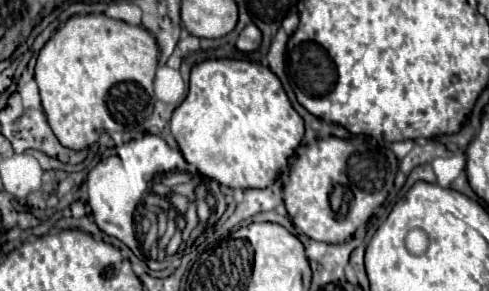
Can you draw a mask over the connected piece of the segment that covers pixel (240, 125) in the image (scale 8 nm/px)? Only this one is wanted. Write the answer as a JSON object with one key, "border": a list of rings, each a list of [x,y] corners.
{"border":[[[208,59],[192,67],[190,91],[174,109],[170,129],[184,159],[208,179],[230,189],[264,189],[272,185],[304,137],[304,121],[290,105],[280,79],[260,63],[238,59]]]}

